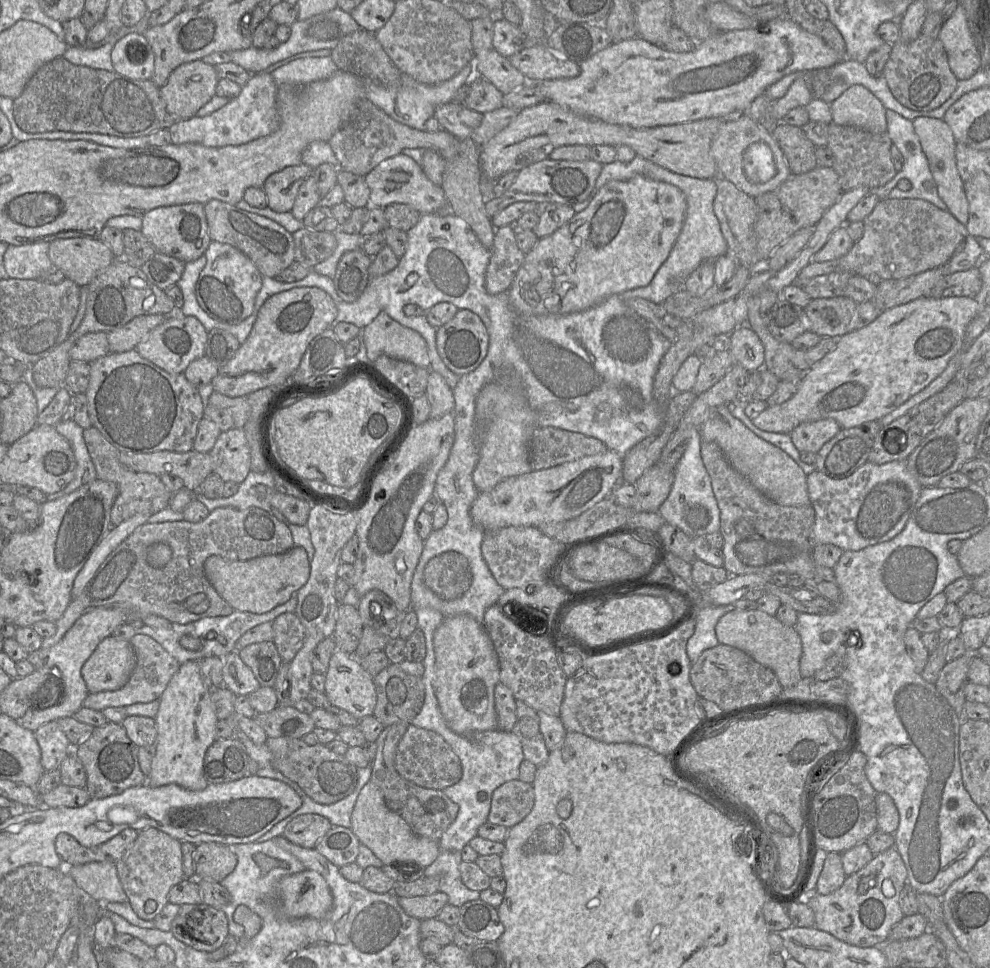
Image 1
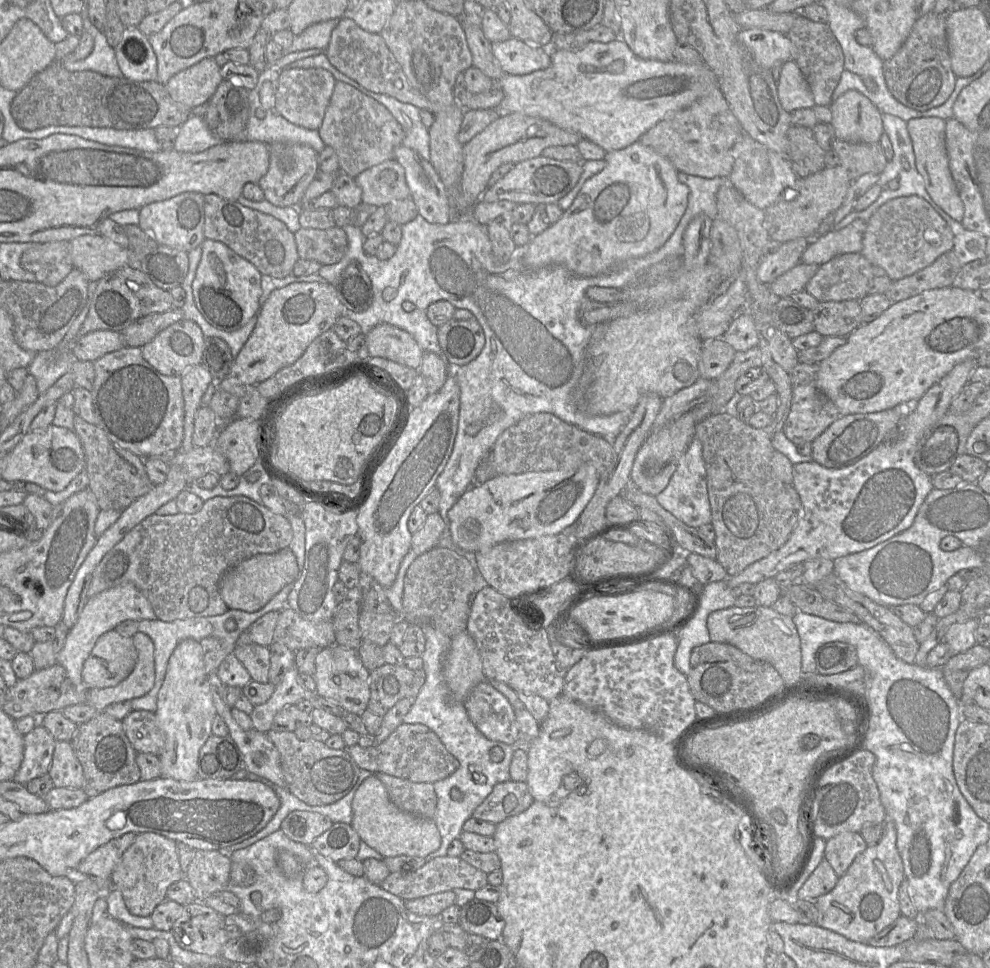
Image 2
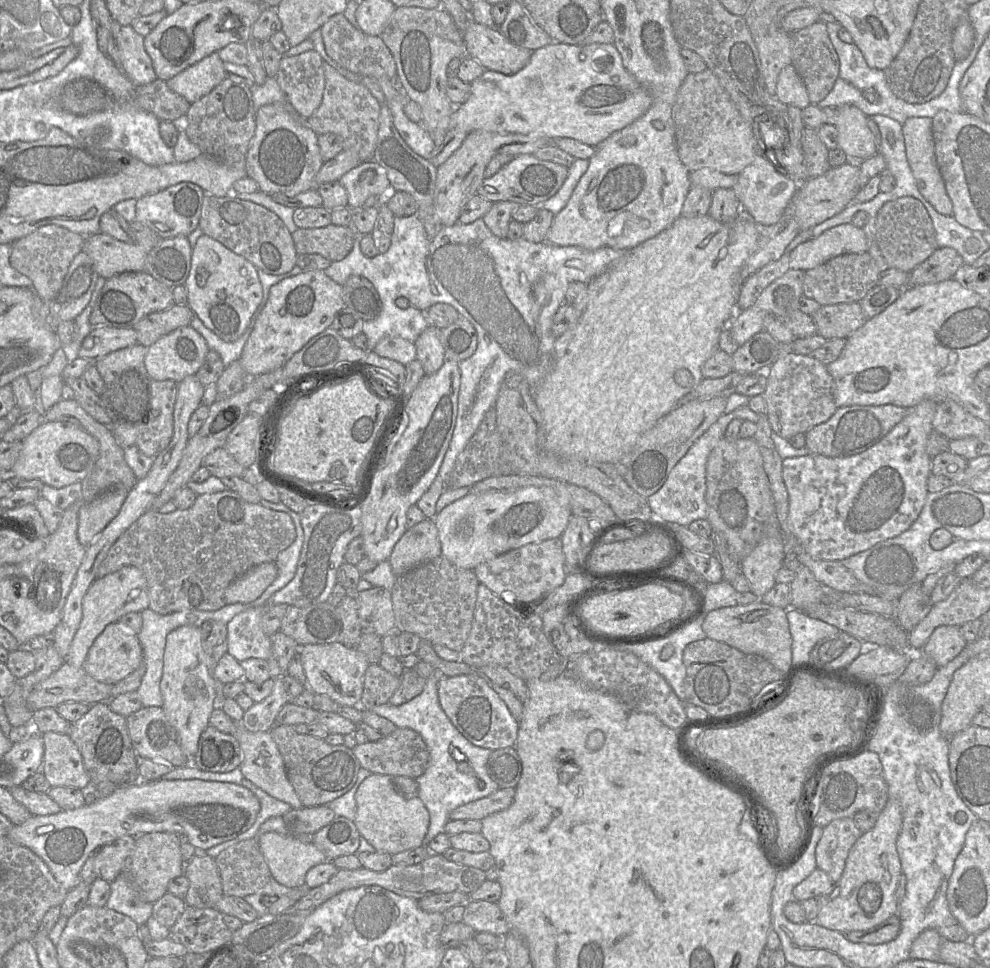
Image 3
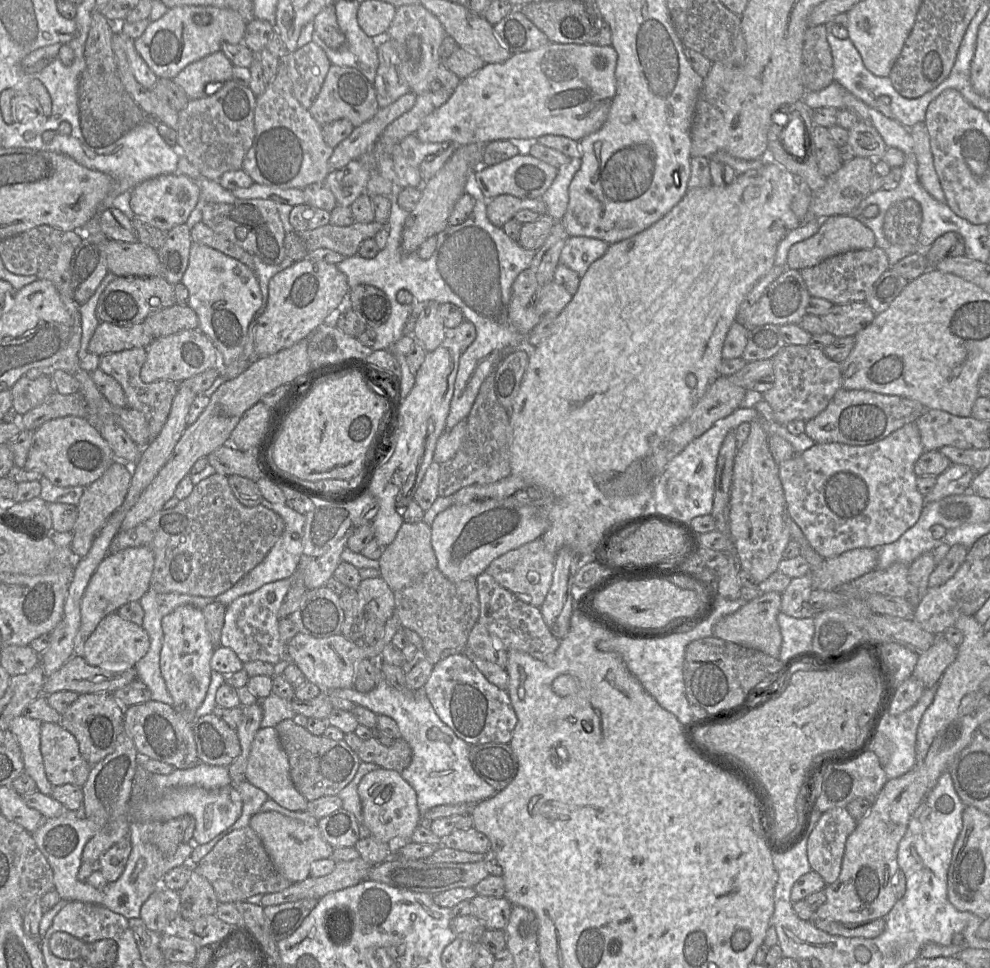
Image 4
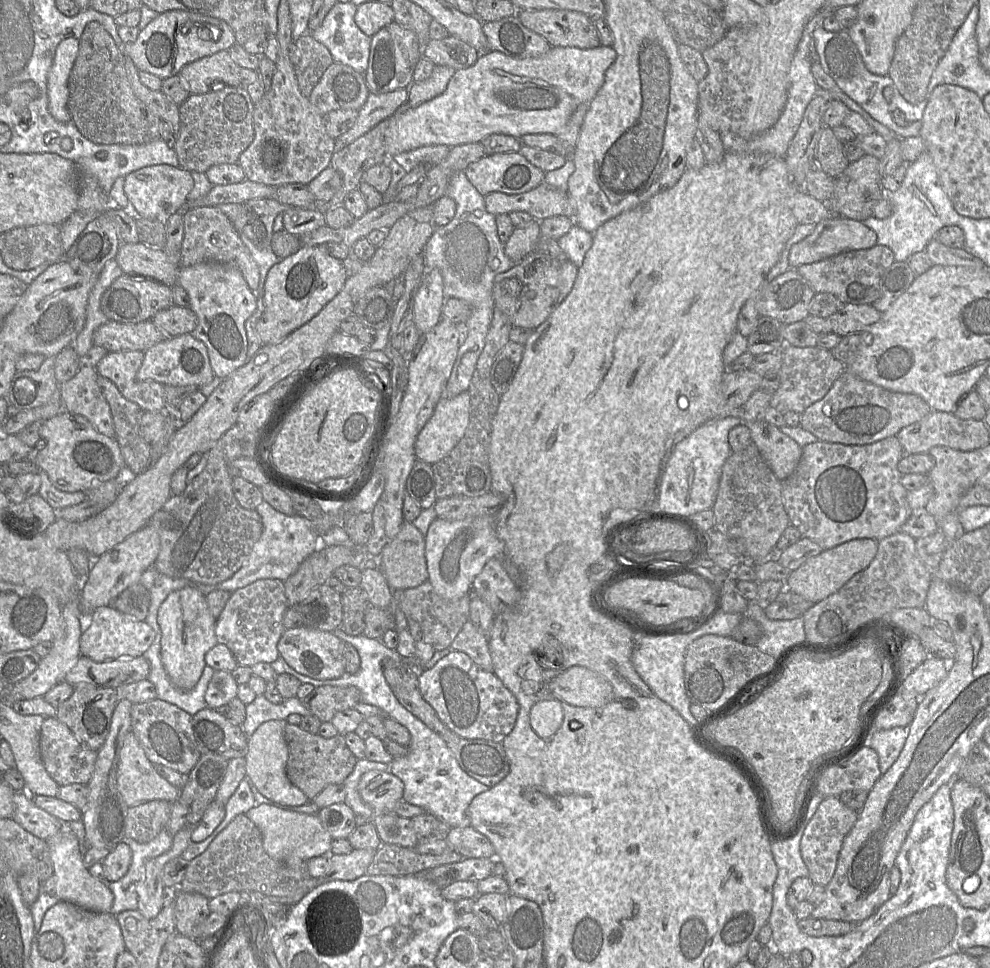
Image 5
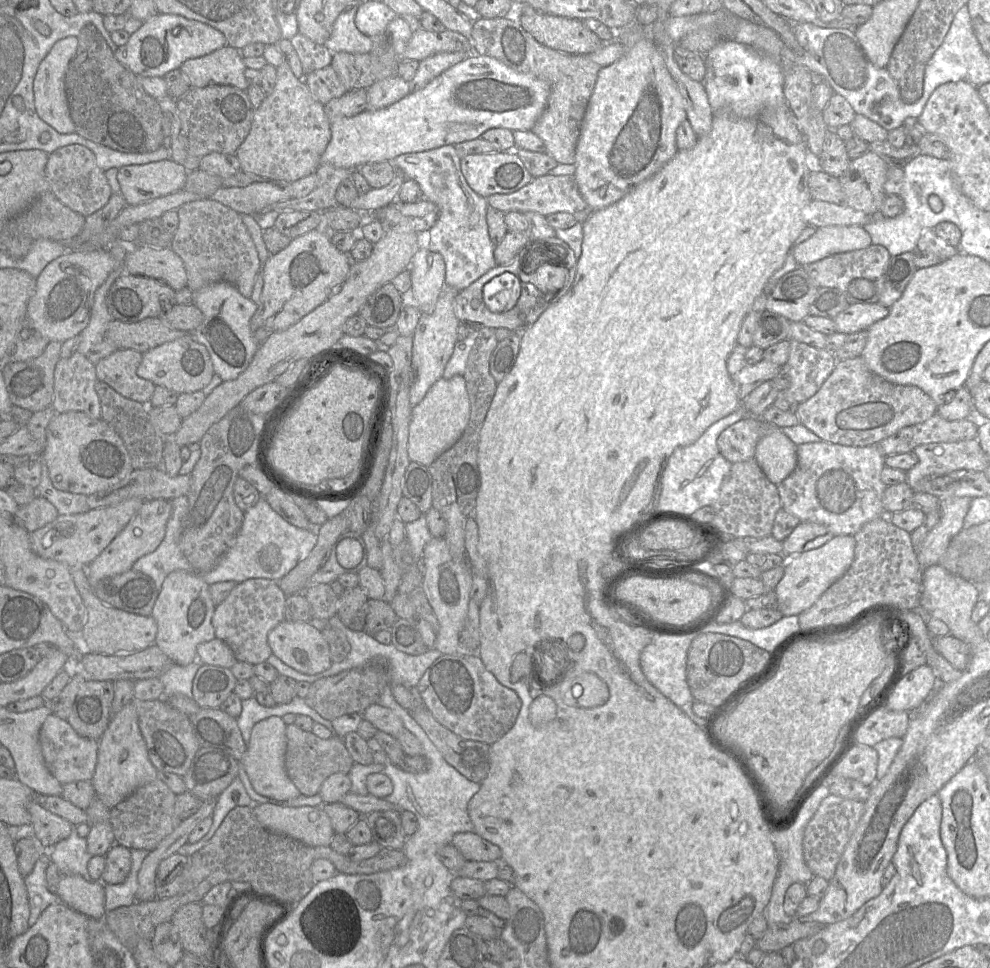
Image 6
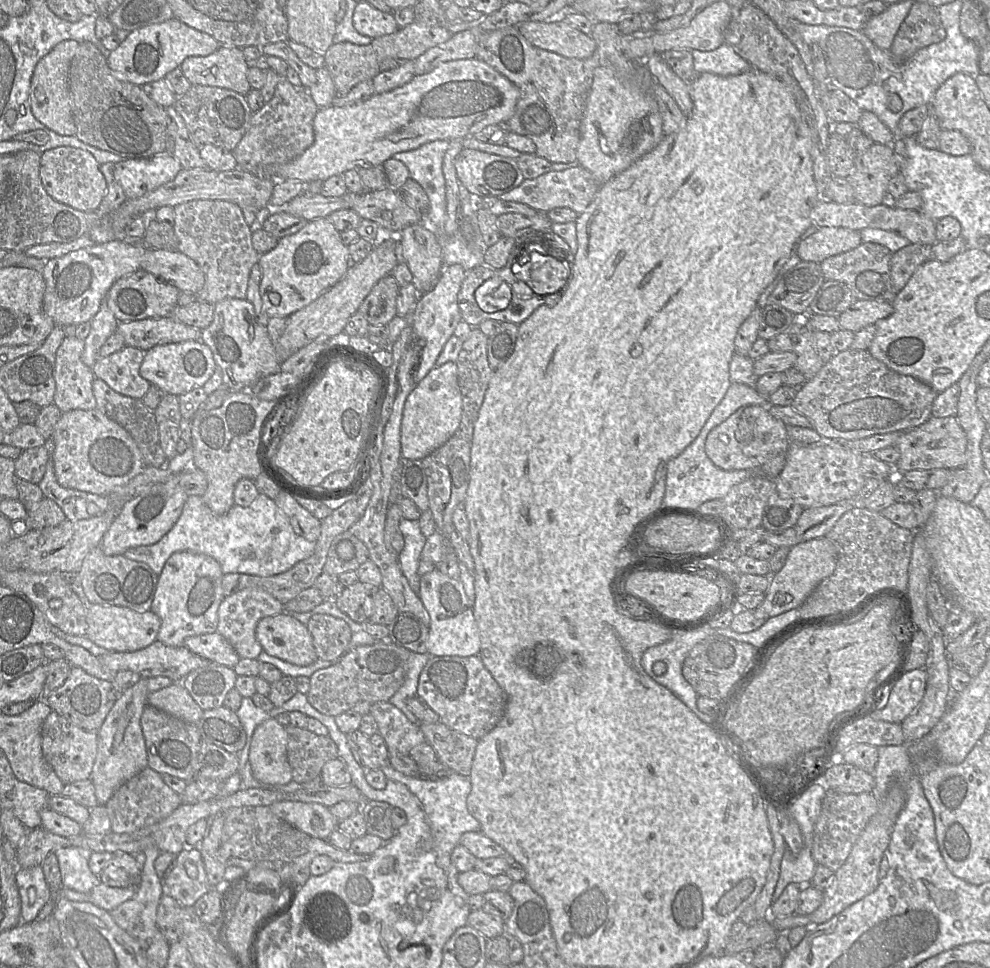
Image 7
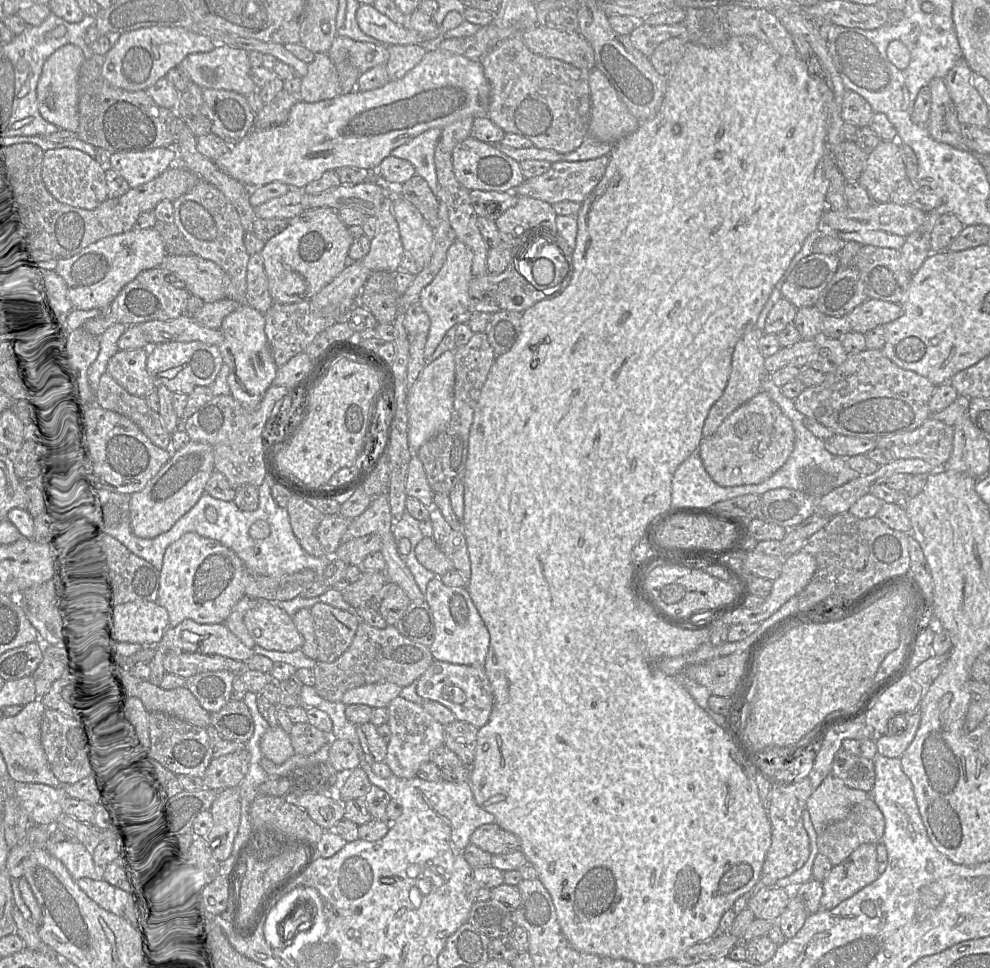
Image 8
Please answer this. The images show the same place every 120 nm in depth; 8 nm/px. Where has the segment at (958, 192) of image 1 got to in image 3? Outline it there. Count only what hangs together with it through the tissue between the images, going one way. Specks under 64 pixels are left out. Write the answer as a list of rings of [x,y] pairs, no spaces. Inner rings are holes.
[[[913,117],[903,124],[906,155],[920,193],[942,215],[953,215],[953,204],[937,165],[932,118]]]

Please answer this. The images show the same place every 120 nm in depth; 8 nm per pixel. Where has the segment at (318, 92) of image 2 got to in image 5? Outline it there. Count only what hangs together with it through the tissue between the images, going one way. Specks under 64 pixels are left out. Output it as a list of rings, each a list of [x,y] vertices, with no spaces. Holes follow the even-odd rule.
[[[306,33],[294,41],[300,52],[300,61],[295,66],[299,89],[309,98],[325,70],[334,61],[328,48]]]

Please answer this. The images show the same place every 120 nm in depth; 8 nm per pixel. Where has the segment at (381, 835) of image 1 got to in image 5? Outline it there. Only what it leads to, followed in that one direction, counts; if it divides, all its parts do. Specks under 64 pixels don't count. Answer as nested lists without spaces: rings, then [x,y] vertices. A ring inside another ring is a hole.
[[[371,770],[361,776],[358,791],[362,800],[374,811],[374,816],[383,815],[393,813],[396,805],[403,800],[404,784],[390,772]]]

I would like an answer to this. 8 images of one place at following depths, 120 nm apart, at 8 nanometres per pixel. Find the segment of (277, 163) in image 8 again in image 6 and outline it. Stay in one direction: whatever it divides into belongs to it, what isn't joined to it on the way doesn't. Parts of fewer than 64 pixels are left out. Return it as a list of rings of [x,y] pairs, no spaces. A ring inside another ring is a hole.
[[[474,52],[448,68],[425,87],[396,103],[331,122],[331,139],[320,164],[358,170],[368,163],[389,162],[397,156],[432,150],[479,138],[491,128],[531,131],[550,94],[548,82],[518,72],[499,60]]]

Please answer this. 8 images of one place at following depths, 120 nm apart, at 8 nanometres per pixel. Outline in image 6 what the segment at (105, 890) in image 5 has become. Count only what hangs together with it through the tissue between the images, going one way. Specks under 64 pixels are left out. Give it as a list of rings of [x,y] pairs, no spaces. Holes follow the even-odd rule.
[[[62,875],[57,895],[70,908],[95,920],[103,920],[105,891],[101,881],[86,881],[80,875]]]

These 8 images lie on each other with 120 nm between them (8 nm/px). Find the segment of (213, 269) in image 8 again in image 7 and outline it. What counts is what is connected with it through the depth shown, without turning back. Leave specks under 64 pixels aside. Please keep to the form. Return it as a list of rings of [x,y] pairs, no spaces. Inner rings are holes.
[[[147,248],[140,269],[171,283],[180,291],[197,294],[205,283],[205,274],[200,266],[178,250]]]

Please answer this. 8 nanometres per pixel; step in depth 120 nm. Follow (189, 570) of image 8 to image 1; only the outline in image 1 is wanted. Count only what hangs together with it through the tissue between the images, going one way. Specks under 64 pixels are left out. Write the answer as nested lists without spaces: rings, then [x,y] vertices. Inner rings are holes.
[[[187,661],[180,665],[159,699],[155,717],[157,737],[156,754],[147,785],[160,787],[177,784],[187,790],[202,791],[208,786],[204,776],[205,753],[214,743],[218,722],[207,689],[199,673],[198,661]]]

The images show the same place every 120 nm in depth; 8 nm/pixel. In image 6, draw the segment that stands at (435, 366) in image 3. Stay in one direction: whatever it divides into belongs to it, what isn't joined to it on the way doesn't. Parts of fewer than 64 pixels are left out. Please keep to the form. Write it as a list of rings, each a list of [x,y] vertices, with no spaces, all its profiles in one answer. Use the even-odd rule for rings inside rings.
[[[419,248],[409,267],[414,299],[421,313],[433,313],[445,286],[445,262],[441,254]]]

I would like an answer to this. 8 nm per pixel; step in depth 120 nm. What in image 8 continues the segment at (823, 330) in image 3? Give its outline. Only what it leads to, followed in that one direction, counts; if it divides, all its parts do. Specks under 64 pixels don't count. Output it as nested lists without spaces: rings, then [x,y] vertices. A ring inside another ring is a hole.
[[[869,298],[856,306],[847,318],[851,330],[866,334],[880,324],[887,324],[903,314],[901,303]]]

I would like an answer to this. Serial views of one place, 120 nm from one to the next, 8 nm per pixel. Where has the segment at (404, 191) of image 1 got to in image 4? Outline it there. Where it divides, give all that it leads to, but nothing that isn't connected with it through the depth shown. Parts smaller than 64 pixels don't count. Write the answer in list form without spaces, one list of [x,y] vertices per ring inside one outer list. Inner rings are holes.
[[[353,160],[341,169],[329,171],[324,182],[335,196],[337,205],[350,207],[358,196],[365,193],[369,178],[370,171],[358,160]]]

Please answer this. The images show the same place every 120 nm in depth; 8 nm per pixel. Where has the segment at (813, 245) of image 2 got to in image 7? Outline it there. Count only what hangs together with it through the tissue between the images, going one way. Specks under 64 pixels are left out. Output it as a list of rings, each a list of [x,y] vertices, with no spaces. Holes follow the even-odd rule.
[[[819,227],[815,233],[798,243],[796,253],[802,261],[820,263],[828,257],[852,250],[861,243],[860,231],[845,227]]]

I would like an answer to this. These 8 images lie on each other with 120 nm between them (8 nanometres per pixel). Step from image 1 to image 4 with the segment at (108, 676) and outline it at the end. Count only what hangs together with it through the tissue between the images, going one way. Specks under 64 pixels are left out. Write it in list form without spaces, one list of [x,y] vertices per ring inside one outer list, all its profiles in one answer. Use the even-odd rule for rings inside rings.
[[[117,612],[105,616],[83,643],[83,658],[91,666],[132,667],[146,655],[150,639],[142,626],[123,619]]]

